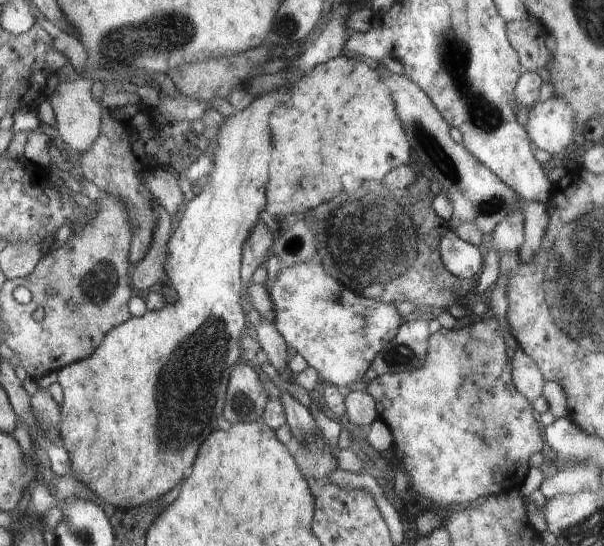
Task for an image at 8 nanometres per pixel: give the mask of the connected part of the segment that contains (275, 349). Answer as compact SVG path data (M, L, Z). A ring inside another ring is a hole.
M262 319L252 332L260 343L260 347L267 353L268 362L284 377L290 375L289 361L291 357L287 352L288 345L285 339L275 331L273 323Z

